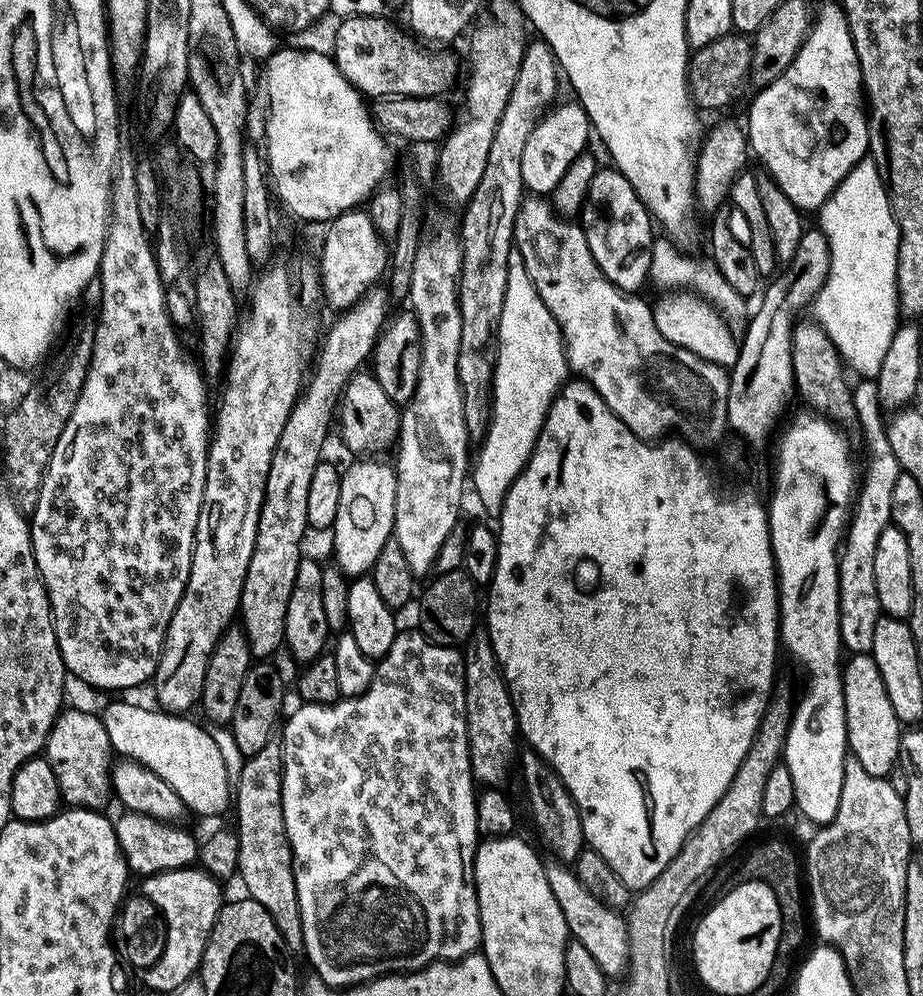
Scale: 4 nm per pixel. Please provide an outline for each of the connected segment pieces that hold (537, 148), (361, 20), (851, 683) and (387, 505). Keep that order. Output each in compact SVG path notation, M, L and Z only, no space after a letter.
M578 102L572 104L564 104L553 107L536 125L535 130L530 134L530 138L526 141L526 150L522 150L522 178L524 179L524 187L532 194L551 194L555 187L558 186L559 180L567 172L567 167L585 151L588 140L588 132L590 136L590 125L588 115L584 112L583 106Z
M346 16L337 23L340 25L336 28L336 45L330 52L340 73L368 98L443 97L443 92L456 80L455 58L444 52L448 50L427 52L423 43L399 32L386 17Z
M852 654L843 665L842 675L848 751L854 758L858 758L858 762L862 762L862 767L869 774L887 777L898 764L902 725L894 714L894 706L890 706L886 682L882 682L882 670L878 670L878 662L874 662L871 654Z
M360 458L357 464L344 468L341 475L341 493L338 514L330 529L332 548L336 551L334 563L349 578L371 573L382 546L393 539L396 523L396 470L391 463L383 464L380 458Z

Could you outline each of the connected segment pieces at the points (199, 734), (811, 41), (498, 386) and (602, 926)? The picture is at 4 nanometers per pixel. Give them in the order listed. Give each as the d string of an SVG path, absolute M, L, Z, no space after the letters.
M116 700L100 717L113 751L156 774L182 798L185 807L202 816L222 813L232 802L232 776L215 738L189 717Z
M839 3L824 4L821 8L817 7L814 12L814 19L811 28L808 29L808 37L802 42L794 62L786 66L786 70L774 82L770 82L765 88L759 89L755 93L756 97L752 100L752 105L748 108L748 124L746 120L746 131L748 133L748 147L751 155L760 159L760 164L765 173L771 176L773 182L786 194L787 198L801 213L815 213L830 198L830 194L846 178L846 174L859 162L869 155L868 136L870 140L870 116L866 111L866 93L864 91L864 79L860 73L860 63L858 54L854 50L852 35L848 29L848 19L844 16L844 9Z
M514 250L508 263L506 302L502 302L502 322L498 326L498 358L492 379L492 421L488 423L487 434L479 441L480 453L477 456L475 453L470 468L470 484L476 487L476 500L492 518L499 517L510 486L528 465L552 400L564 387L569 372L568 358L564 354L564 335L560 333L554 314L546 310L546 302L542 302L534 282L530 282L522 254Z
M560 862L547 865L550 890L554 890L554 898L558 898L558 906L562 906L562 914L566 918L569 933L596 959L602 966L604 975L615 978L623 973L628 966L628 921L617 909L607 908L582 882L578 882L575 871Z

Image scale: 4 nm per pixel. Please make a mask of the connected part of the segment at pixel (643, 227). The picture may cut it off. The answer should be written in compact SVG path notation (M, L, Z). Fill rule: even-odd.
M601 167L594 174L578 220L586 234L590 254L604 277L620 291L636 294L650 280L648 271L652 261L654 221L628 179L615 167L607 167Z

